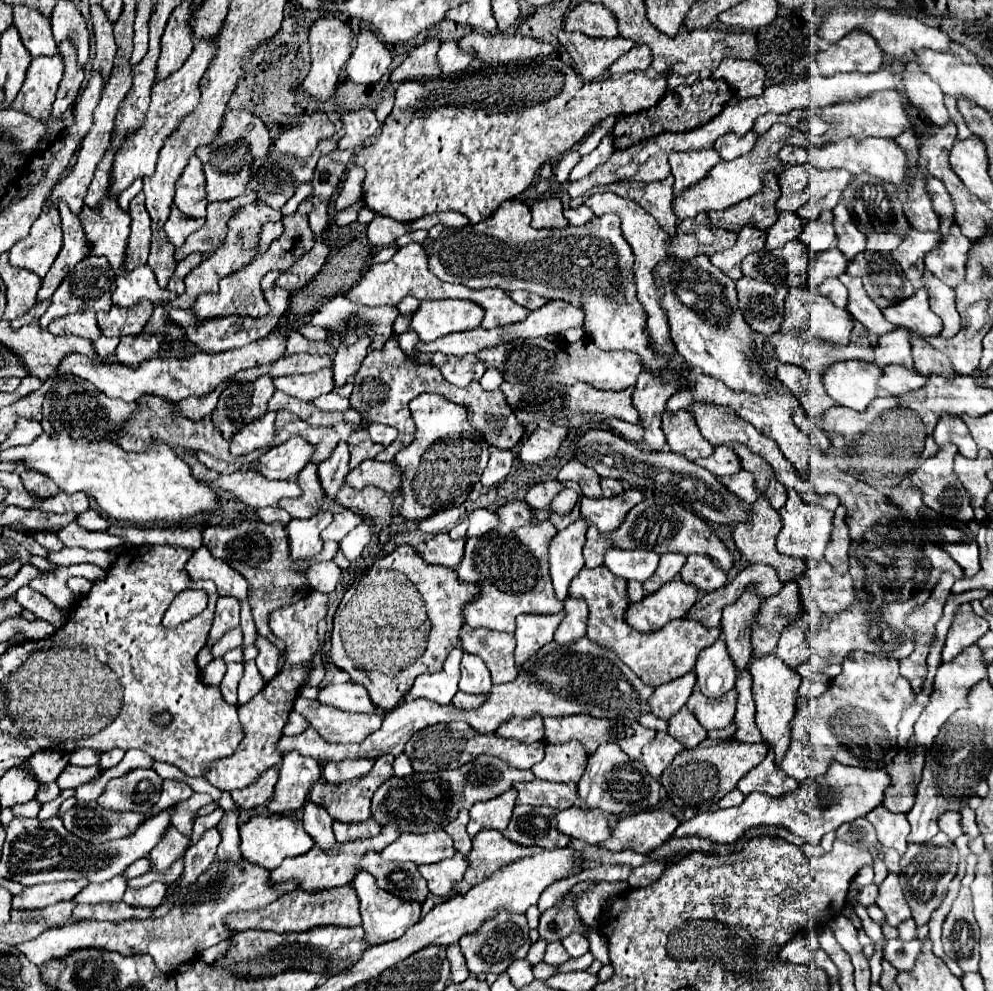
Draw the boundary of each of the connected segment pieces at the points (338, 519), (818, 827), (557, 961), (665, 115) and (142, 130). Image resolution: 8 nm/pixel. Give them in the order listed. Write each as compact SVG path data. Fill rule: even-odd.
M341 511L333 515L333 523L323 531L323 541L341 541L353 527L361 523L361 517L353 511Z
M831 763L827 773L821 777L815 777L815 797L811 797L811 785L799 785L793 793L787 793L783 797L769 797L759 791L749 793L739 807L731 809L717 809L709 813L699 813L689 821L683 821L673 837L687 837L687 835L699 835L717 843L733 843L737 841L743 831L757 827L757 825L779 825L789 829L791 833L803 837L805 841L819 845L821 837L827 831L835 831L841 823L865 817L869 811L873 811L881 799L883 791L889 785L889 777L883 769L865 769L865 767L851 767L841 763Z
M559 941L547 945L545 959L543 959L545 963L549 963L549 965L561 965L561 963L565 963L567 959L569 959L569 955L567 955L567 951L563 949L563 945L561 945Z
M701 79L701 81L695 81L691 85L679 85L671 91L667 91L655 107L651 107L647 111L633 113L633 115L617 117L615 127L611 131L611 135L615 139L615 147L627 149L643 139L655 137L655 135L665 133L665 131L681 133L681 131L691 131L695 127L701 127L707 121L711 121L717 113L721 113L721 107L733 97L731 93L733 91L729 89L729 85L725 81L715 81L715 79Z
M197 41L187 63L177 73L169 75L165 81L155 83L155 87L151 91L151 107L147 109L147 115L145 115L141 127L137 127L137 131L125 139L123 147L115 155L111 195L115 195L115 197L121 195L121 191L125 191L137 177L147 177L155 171L157 155L159 155L163 141L179 125L181 117L185 117L199 105L199 79L203 77L205 69L209 67L211 59L215 57L215 47L217 47L217 41Z

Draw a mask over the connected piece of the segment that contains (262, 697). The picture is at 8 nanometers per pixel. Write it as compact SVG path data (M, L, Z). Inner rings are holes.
M311 591L305 599L301 599L295 605L281 607L271 613L269 625L271 631L281 637L287 645L285 649L285 667L275 675L249 703L237 705L239 719L245 727L245 739L237 747L237 751L231 757L217 759L211 763L211 767L203 773L203 777L221 791L233 791L233 789L245 789L253 785L269 767L281 763L283 753L277 751L277 741L283 737L283 727L287 723L287 717L293 709L295 697L299 689L309 679L309 665L319 651L319 621L323 621L327 615L327 595L319 591Z

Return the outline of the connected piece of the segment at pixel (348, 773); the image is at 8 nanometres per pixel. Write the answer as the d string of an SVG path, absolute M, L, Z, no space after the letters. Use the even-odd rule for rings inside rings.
M345 759L339 763L327 763L323 767L323 775L329 783L345 783L351 779L359 779L363 775L367 775L373 767L371 759Z

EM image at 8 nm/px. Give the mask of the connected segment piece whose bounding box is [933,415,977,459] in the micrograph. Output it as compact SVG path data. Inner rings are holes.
M943 415L943 419L939 419L935 433L933 433L933 439L937 445L955 443L959 453L967 459L977 457L977 447L975 447L975 441L971 439L971 435L967 431L967 425L955 415Z

